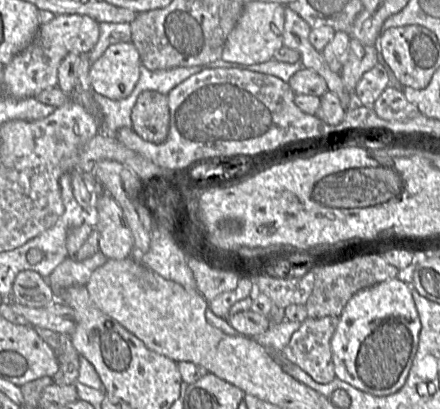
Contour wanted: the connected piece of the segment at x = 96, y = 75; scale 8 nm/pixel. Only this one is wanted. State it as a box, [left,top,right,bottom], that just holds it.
[89,42,140,100]

